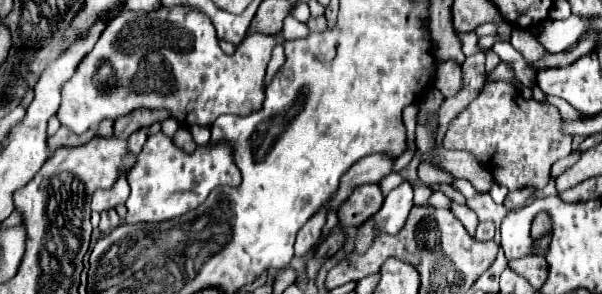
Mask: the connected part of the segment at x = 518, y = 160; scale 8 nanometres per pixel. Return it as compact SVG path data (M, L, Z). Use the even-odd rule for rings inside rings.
M498 80L488 82L478 100L474 100L448 128L444 148L466 150L492 172L494 180L508 190L522 190L528 186L544 188L550 180L550 166L572 152L572 138L560 134L560 114L550 104L524 100L522 94Z

